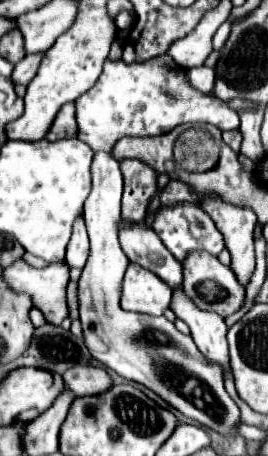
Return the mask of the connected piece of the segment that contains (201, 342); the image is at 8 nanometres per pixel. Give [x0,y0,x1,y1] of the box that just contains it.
[169,286,229,368]

